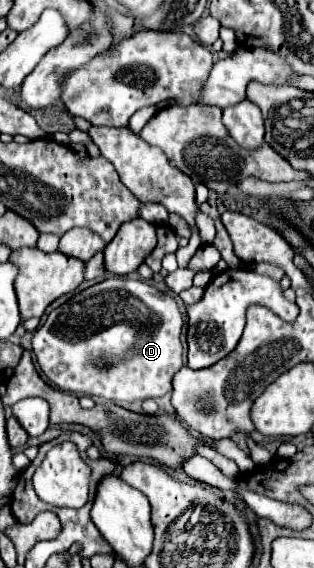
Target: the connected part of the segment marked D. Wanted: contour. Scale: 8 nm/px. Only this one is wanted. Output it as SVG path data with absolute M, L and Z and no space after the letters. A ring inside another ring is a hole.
M110 277L80 291L58 309L54 309L48 315L46 323L36 329L32 337L32 347L44 375L62 391L70 391L77 396L104 397L116 403L134 403L156 399L172 391L172 377L182 367L180 329L182 315L170 295L162 295L156 287L144 281ZM100 355L114 359L114 367L108 371L98 371L94 359L98 359Z

